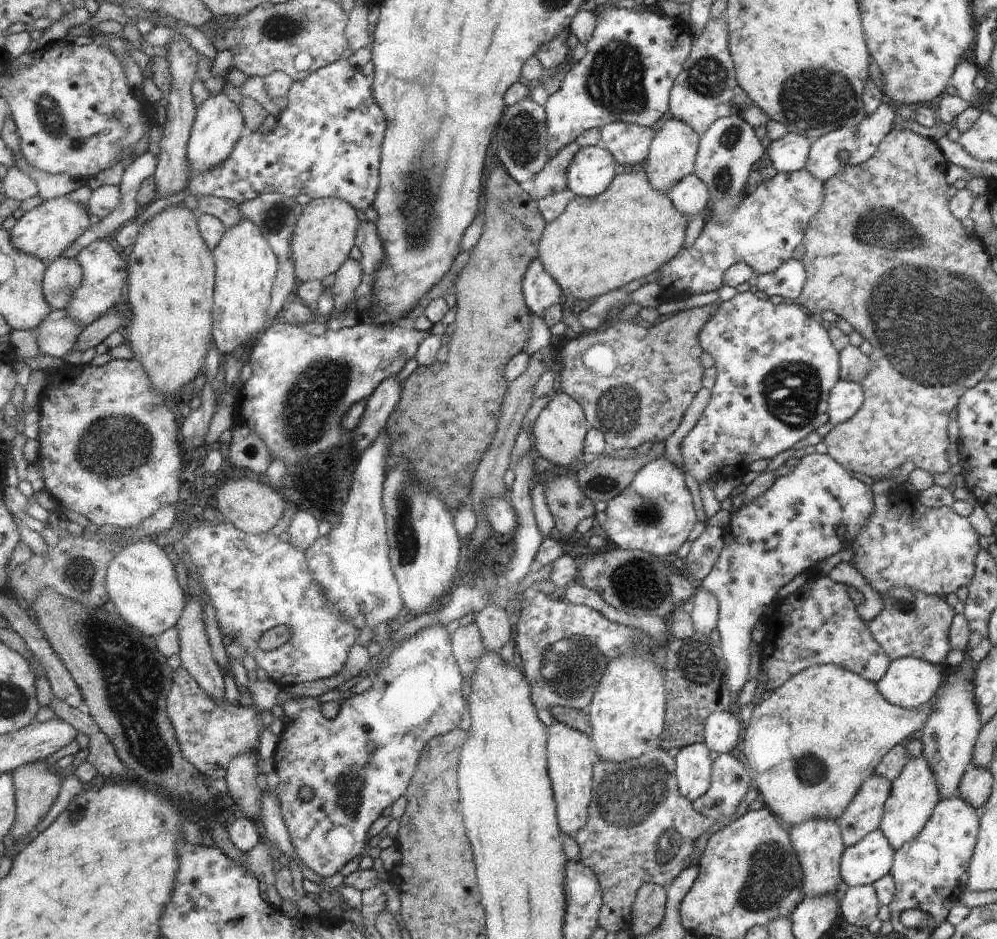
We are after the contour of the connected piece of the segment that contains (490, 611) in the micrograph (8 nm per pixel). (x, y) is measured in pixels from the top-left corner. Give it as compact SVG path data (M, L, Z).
M490 604L476 617L480 626L485 647L492 652L502 650L506 644L514 644L514 624L510 614L500 604Z

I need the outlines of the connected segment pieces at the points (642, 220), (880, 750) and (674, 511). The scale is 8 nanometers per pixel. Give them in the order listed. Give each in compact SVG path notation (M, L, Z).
M646 169L639 172L617 174L612 186L602 196L588 198L575 196L558 220L550 222L540 244L540 260L546 270L556 277L568 296L579 300L596 300L622 289L634 280L655 274L672 262L686 244L686 234L693 218L682 214L669 194L656 190Z
M966 655L958 666L946 670L942 678L942 684L940 684L940 688L936 690L936 694L934 694L926 704L922 704L922 706L916 708L916 710L906 710L906 708L900 708L900 706L890 704L890 702L878 692L877 686L873 682L868 682L864 680L864 678L860 678L859 674L844 670L844 668L840 668L840 666L836 666L835 664L814 666L814 668L802 670L800 674L795 674L788 682L785 682L780 688L776 688L774 692L771 692L769 697L764 699L758 698L747 712L750 715L750 720L746 728L746 734L742 734L743 748L741 750L746 758L746 764L756 772L756 776L754 776L754 786L759 791L760 799L764 806L768 807L778 816L782 824L788 824L789 828L798 826L798 824L802 824L802 822L806 822L807 820L812 820L812 818L831 818L832 820L840 818L840 816L844 814L844 810L848 808L848 804L854 800L854 795L858 794L858 790L860 790L862 784L875 774L874 769L880 760L884 758L884 755L888 754L894 746L901 745L904 740L908 740L913 732L924 728L926 718L928 718L928 716L932 714L932 710L934 710L934 702L938 700L940 690L946 686L948 680L952 680L952 678L950 678L952 674L960 674L960 666L966 664L966 662L970 664L970 670L976 672L978 663Z
M665 454L640 470L636 480L608 503L606 512L609 518L602 527L610 544L626 550L646 550L658 558L680 552L698 520L686 472Z

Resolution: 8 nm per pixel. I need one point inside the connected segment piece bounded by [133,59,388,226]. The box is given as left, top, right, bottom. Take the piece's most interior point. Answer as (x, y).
(329, 141)

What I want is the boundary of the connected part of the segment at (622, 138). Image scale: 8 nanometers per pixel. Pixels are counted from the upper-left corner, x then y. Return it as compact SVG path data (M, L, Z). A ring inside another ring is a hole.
M618 121L601 129L603 139L600 145L612 151L620 164L631 167L648 162L652 143L658 136L653 126Z

